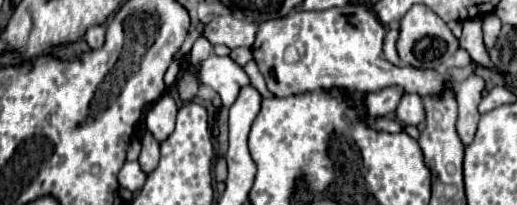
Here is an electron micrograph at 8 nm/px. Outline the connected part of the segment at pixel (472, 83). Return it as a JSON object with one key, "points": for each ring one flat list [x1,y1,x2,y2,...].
{"points":[[472,74,464,82,460,82,458,90,456,90,456,102,458,102,456,132,464,146,472,144,472,140,474,140,476,124,480,118,478,102,482,98,482,90,484,90,484,80,476,74]]}

